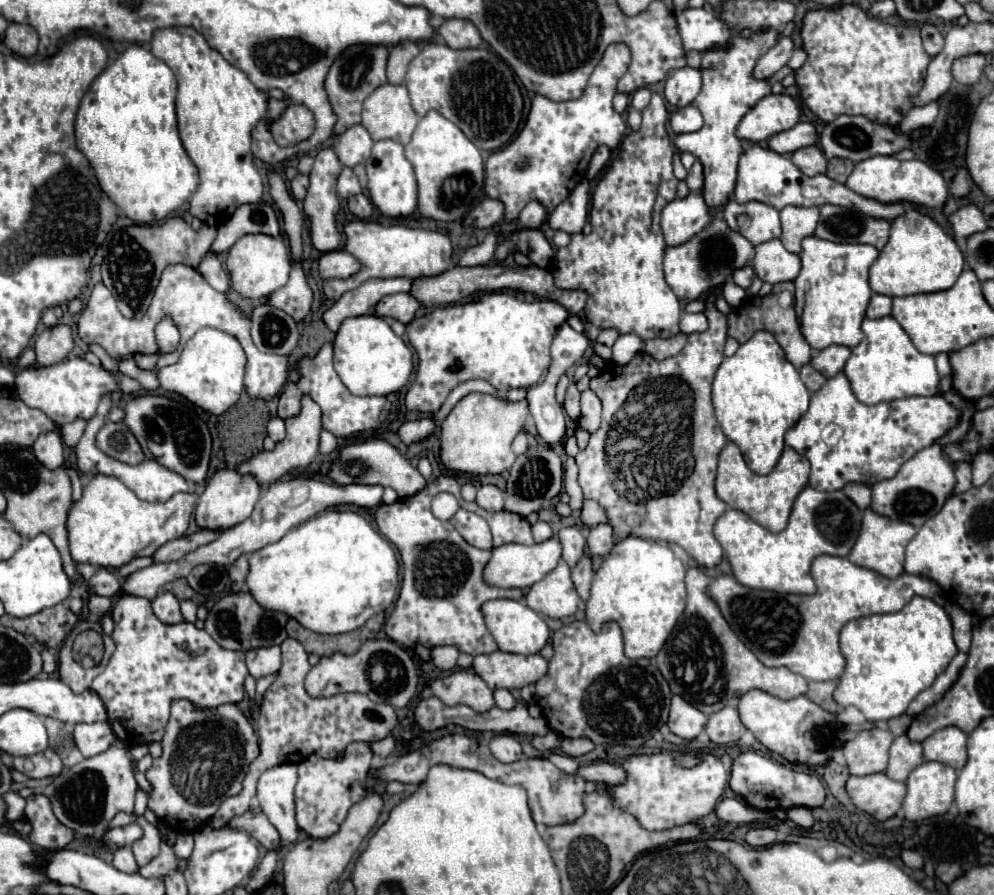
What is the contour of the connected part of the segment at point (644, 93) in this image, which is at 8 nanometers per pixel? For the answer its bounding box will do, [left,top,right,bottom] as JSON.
[632,88,650,110]

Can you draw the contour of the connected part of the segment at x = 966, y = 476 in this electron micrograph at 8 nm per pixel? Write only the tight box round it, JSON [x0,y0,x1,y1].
[952,462,972,494]

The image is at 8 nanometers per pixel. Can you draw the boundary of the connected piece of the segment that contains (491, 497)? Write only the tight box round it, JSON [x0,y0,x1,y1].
[476,486,504,512]

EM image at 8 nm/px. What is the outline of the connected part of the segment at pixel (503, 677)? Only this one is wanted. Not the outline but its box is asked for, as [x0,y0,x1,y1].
[472,650,548,690]

